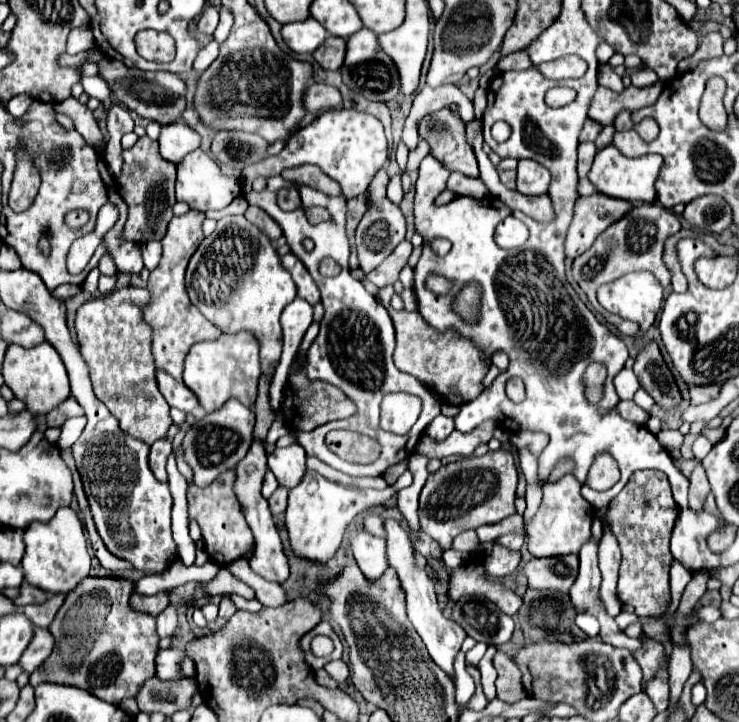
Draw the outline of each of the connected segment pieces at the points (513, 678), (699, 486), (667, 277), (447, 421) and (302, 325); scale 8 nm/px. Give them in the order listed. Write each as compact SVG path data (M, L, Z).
M497 652L497 656L493 658L493 664L499 672L497 678L497 698L507 702L507 704L515 704L519 700L523 700L527 694L521 686L521 672L519 668L511 662L509 656L505 656L503 652Z
M701 464L695 466L693 474L691 474L691 486L689 486L689 508L691 510L703 510L703 504L705 504L705 498L709 494L709 482L707 482L707 476L701 468Z
M639 204L635 206L625 218L621 218L619 222L615 222L613 226L609 226L595 242L593 246L583 252L575 262L573 262L573 278L577 280L577 284L581 286L581 290L587 294L589 302L593 304L593 308L609 322L613 324L621 334L627 336L637 336L641 330L637 326L637 322L629 322L617 314L607 312L599 302L597 302L597 288L601 284L613 282L629 272L637 272L637 270L649 270L653 272L653 276L661 282L663 288L667 288L671 284L671 274L665 268L661 254L663 254L663 242L667 236L675 234L681 230L681 220L679 216L675 216L671 210L663 208L661 204Z
M441 414L441 416L437 416L437 418L429 424L427 434L433 436L435 440L445 440L453 430L455 430L455 426L453 426L453 418Z
M295 298L291 304L285 306L281 314L281 328L283 328L283 354L275 368L273 382L269 386L269 402L273 410L281 408L281 398L287 382L289 368L293 364L293 358L297 354L297 348L303 340L303 334L313 322L313 306L309 306L305 300Z

